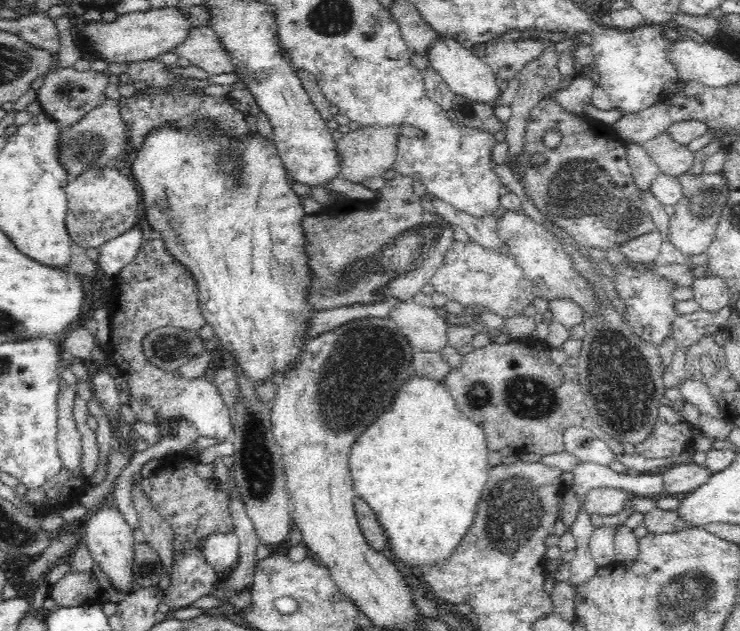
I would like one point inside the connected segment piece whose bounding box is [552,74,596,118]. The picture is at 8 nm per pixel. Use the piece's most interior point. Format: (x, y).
(577, 94)

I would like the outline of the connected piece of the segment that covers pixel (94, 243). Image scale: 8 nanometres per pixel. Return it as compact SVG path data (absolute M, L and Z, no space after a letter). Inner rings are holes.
M114 167L92 168L71 178L65 186L68 204L65 225L72 242L87 248L99 248L105 242L134 228L138 222L138 190L130 177Z

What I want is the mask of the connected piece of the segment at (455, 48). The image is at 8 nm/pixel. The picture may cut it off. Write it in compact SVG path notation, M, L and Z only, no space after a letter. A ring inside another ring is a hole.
M444 35L440 36L430 45L427 55L429 66L440 73L440 76L444 78L447 86L455 95L492 106L500 98L499 82L493 70L471 49L460 45L456 39L450 39Z

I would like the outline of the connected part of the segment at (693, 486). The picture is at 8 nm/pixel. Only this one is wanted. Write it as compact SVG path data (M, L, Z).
M689 461L668 466L662 475L665 494L681 497L700 488L713 474L705 464Z

